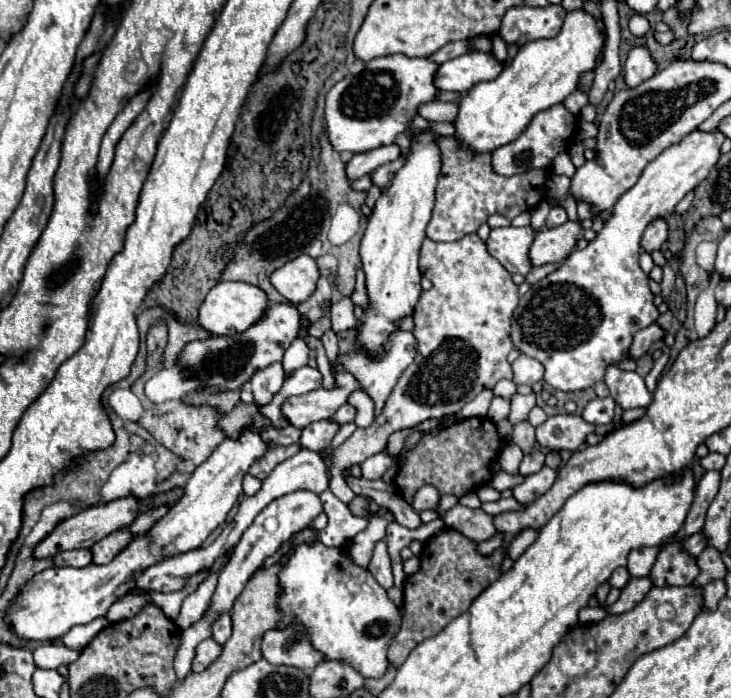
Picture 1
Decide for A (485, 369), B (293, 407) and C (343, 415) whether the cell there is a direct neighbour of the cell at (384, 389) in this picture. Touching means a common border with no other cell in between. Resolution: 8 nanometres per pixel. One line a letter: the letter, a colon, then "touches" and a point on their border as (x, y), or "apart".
A: touches (401, 374)
B: touches (348, 371)
C: apart

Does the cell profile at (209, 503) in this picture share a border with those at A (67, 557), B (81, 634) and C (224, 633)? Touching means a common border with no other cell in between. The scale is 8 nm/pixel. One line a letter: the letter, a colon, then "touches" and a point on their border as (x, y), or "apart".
A: touches (73, 566)
B: touches (82, 624)
C: apart

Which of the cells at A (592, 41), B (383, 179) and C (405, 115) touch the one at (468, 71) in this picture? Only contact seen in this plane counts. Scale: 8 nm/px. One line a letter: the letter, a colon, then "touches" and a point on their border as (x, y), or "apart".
A: touches (483, 81)
B: apart
C: touches (435, 78)

